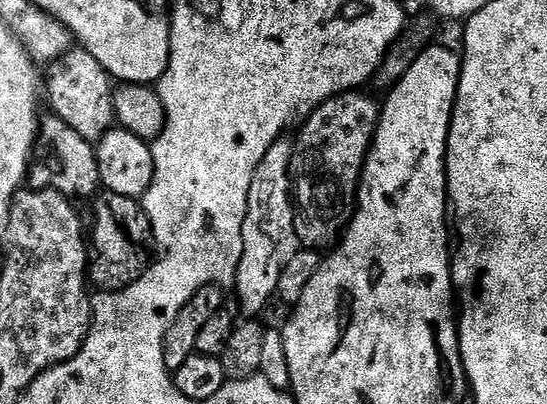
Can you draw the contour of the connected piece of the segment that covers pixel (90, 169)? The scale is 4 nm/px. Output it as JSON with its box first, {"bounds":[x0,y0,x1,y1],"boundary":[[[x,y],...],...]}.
{"bounds":[29,115,102,199],"boundary":[[[55,115],[43,116],[40,121],[36,145],[40,151],[33,154],[30,162],[29,188],[51,189],[71,199],[90,196],[93,198],[99,192],[102,180],[100,179],[97,148],[91,141],[84,139],[79,132],[74,131],[64,119]]]}

